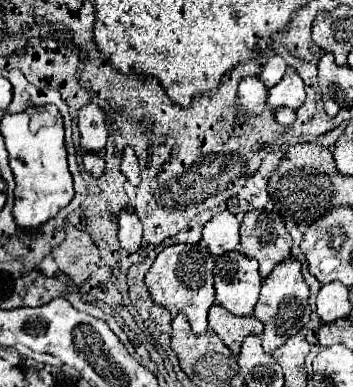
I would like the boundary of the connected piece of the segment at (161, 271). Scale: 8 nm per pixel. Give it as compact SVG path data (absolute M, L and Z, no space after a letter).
M177 243L171 247L165 247L151 269L145 275L145 285L151 295L151 299L157 305L163 305L171 313L183 313L193 329L193 333L205 333L207 331L207 311L215 303L215 289L213 289L213 257L207 251L207 245L185 245Z

